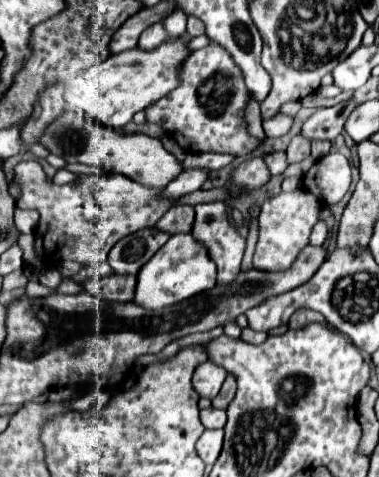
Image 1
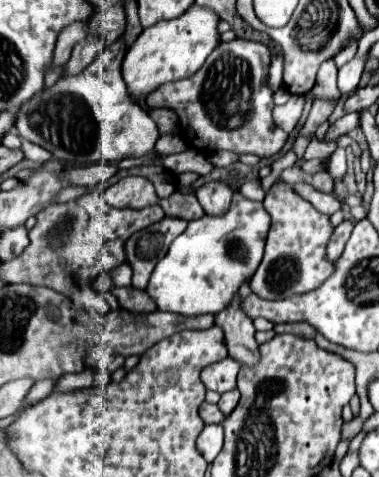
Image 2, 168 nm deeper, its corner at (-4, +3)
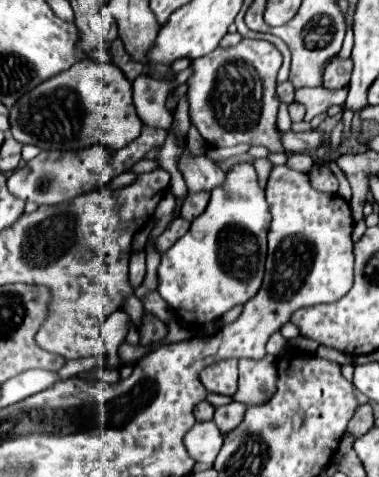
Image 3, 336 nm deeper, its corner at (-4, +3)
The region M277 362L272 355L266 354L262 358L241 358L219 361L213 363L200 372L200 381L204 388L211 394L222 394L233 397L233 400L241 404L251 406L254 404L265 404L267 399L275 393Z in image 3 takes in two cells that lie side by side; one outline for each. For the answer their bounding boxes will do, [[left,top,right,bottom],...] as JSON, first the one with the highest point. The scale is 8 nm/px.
[[233,354,276,406],[200,359,239,397]]

